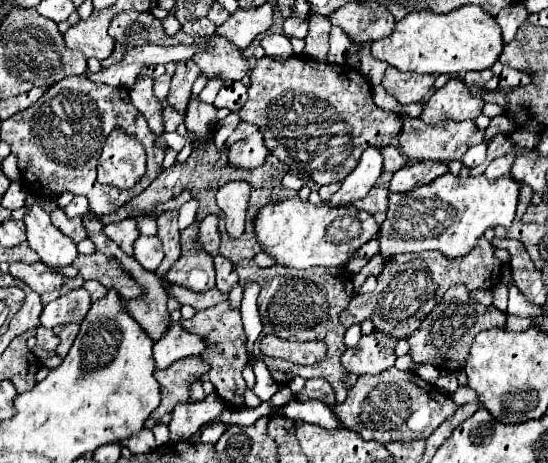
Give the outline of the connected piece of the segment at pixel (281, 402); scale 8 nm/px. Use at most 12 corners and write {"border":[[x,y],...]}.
{"border":[[288,386],[279,389],[271,398],[275,407],[282,407],[294,398]]}

